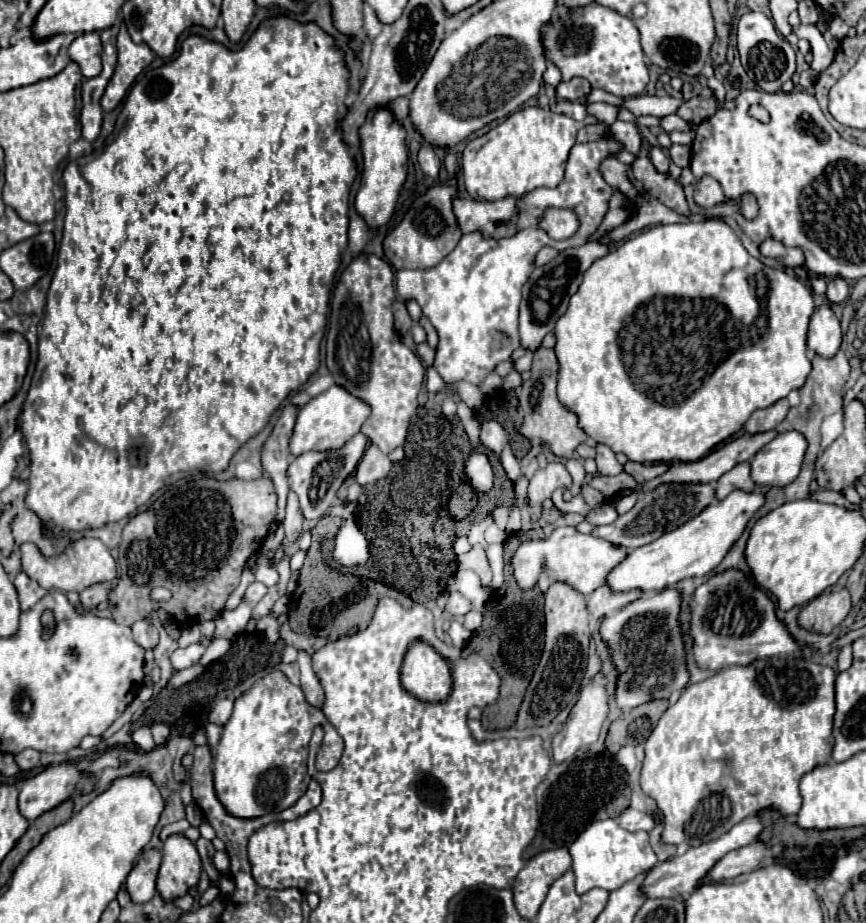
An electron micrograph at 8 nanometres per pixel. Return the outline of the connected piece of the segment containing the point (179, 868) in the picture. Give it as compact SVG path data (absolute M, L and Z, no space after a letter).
M172 834L164 842L162 866L158 872L158 892L164 900L184 896L196 886L202 872L196 846L182 834Z

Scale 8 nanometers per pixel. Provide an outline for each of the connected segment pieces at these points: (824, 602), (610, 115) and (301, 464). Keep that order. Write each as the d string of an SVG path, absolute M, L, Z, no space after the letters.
M848 590L824 592L800 610L800 626L812 632L830 634L850 612L850 594Z
M590 102L590 104L586 104L586 110L588 110L588 114L596 116L606 126L612 126L618 116L618 108L612 104L604 104L604 102Z
M358 432L340 450L326 450L326 452L314 452L312 450L312 452L304 452L288 466L290 488L298 494L300 502L302 502L302 514L304 514L306 520L320 520L324 514L328 514L328 510L336 502L338 488L356 470L360 458L366 452L366 446L368 446L368 438L362 432Z

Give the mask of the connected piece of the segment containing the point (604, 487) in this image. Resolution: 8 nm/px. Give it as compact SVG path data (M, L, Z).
M622 472L618 476L594 476L592 480L588 480L588 486L602 492L606 502L612 502L618 496L618 492L622 492L626 488L634 488L634 484L636 484L636 480L632 476L628 476L626 472Z

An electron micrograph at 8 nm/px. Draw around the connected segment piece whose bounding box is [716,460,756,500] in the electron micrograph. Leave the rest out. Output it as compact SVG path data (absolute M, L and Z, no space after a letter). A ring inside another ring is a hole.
M740 462L736 464L730 472L726 472L718 482L716 482L716 494L718 494L718 500L726 498L730 492L734 490L754 490L756 484L750 476L750 462Z

